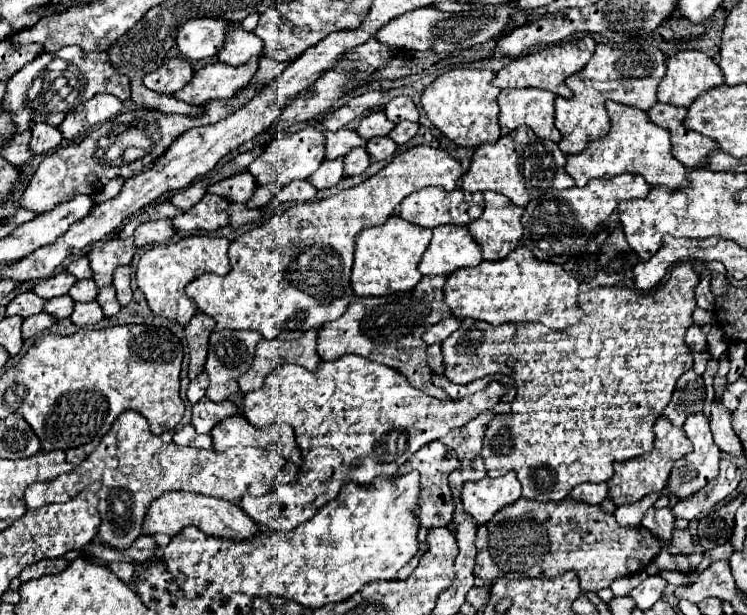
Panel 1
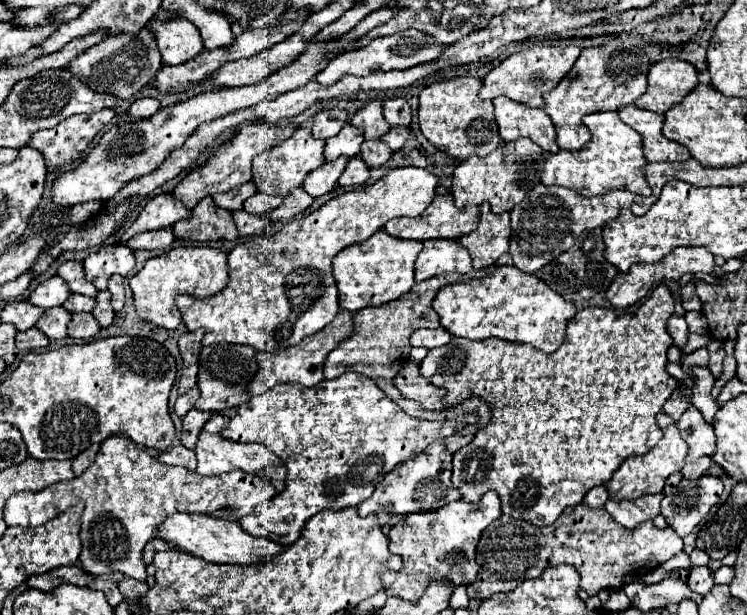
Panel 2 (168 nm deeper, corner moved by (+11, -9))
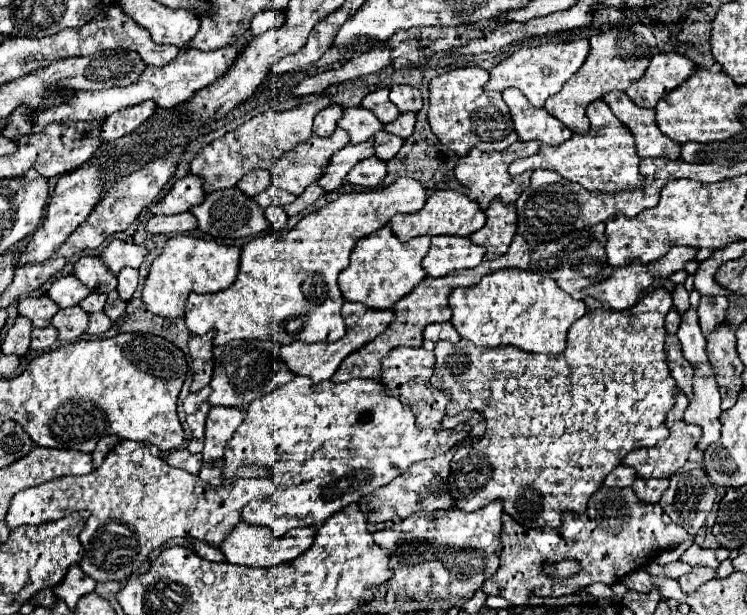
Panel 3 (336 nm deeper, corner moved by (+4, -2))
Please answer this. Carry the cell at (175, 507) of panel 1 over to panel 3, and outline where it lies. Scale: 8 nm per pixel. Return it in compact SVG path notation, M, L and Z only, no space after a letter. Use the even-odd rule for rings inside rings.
M245 521L237 523L231 533L227 535L227 539L223 539L223 543L219 543L219 551L225 555L225 561L235 563L235 565L247 565L247 567L275 567L281 565L285 561L295 559L297 555L301 555L305 549L311 547L313 537L315 537L317 527L303 527L303 529L295 529L289 531L283 537L275 537L271 533L271 529L267 527L255 527L249 525Z

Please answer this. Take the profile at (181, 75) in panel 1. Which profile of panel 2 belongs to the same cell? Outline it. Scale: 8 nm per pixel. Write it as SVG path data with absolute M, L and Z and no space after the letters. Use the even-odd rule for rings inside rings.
M136 98L128 108L128 116L132 120L150 118L156 110L160 110L160 102L156 98Z

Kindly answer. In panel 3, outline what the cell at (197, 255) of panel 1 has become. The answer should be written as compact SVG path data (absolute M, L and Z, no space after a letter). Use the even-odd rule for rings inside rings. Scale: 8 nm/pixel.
M190 234L171 237L161 255L149 267L143 285L143 303L161 317L183 317L189 293L217 293L231 287L239 273L239 247L227 246L214 240L199 239Z

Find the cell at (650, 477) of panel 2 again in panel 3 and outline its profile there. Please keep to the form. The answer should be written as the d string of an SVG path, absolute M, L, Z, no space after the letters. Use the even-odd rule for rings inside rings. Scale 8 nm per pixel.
M677 389L677 391L675 391L675 405L673 405L673 409L667 413L667 421L665 421L667 427L669 427L669 437L663 439L663 441L659 441L659 443L657 443L655 447L651 447L651 449L643 449L643 447L641 447L641 449L635 449L635 451L627 453L627 457L623 459L623 465L633 467L633 469L637 471L637 477L639 477L639 479L671 477L673 473L677 473L677 471L685 465L691 449L693 449L693 447L699 443L699 439L701 439L701 429L699 429L697 425L689 425L689 423L683 421L683 413L685 413L687 405L689 405L687 397Z

